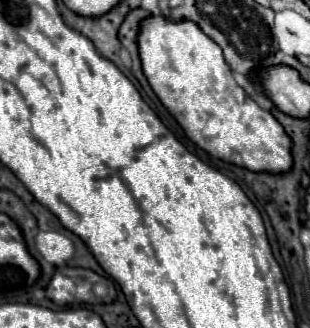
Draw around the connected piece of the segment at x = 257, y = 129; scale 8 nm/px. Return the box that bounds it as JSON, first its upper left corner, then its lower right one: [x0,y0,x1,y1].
[140,16,292,174]

